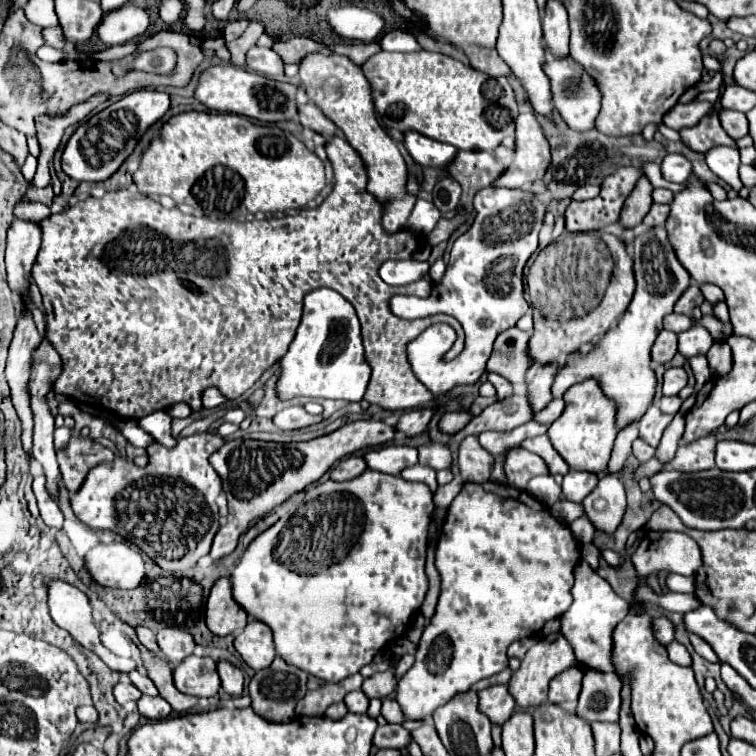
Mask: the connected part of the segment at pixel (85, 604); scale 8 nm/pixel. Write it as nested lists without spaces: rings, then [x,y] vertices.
[[[51,579],[51,581],[47,583],[47,589],[49,589],[49,609],[51,609],[51,617],[53,617],[53,621],[55,621],[61,629],[69,631],[71,637],[73,637],[77,643],[81,643],[83,647],[87,647],[87,649],[91,649],[93,653],[97,653],[113,671],[129,673],[129,671],[135,669],[135,661],[133,661],[133,659],[123,661],[121,657],[113,655],[107,647],[101,645],[101,641],[99,641],[99,629],[97,629],[97,625],[95,625],[95,621],[93,621],[93,609],[91,609],[91,605],[89,605],[89,597],[87,597],[81,589],[77,589],[75,585],[69,585],[67,581],[61,581],[61,579]]]

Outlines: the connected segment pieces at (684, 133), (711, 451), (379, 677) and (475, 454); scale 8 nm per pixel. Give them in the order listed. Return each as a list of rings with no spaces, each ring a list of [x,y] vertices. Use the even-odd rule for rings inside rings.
[[[711,111],[709,115],[705,115],[695,127],[687,127],[681,129],[681,137],[683,141],[699,153],[707,153],[711,147],[717,145],[729,145],[729,147],[737,147],[735,141],[723,131],[719,117],[715,115],[715,111]]]
[[[715,435],[699,437],[691,443],[683,443],[675,457],[671,459],[671,469],[677,471],[701,471],[701,469],[713,469],[715,467]]]
[[[385,671],[385,673],[375,673],[373,677],[363,681],[363,691],[367,693],[367,697],[377,697],[377,699],[385,699],[389,697],[397,687],[397,677],[393,671]]]
[[[469,435],[459,447],[459,469],[463,481],[487,481],[493,469],[495,457],[479,445],[477,435]]]

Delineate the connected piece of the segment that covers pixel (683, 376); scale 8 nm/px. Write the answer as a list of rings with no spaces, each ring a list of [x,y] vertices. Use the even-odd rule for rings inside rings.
[[[671,367],[663,375],[663,395],[677,395],[687,385],[687,373],[683,367]]]

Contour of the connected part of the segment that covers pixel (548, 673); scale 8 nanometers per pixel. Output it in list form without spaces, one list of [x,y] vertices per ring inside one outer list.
[[[559,631],[551,633],[527,651],[525,659],[521,661],[521,667],[513,673],[509,681],[509,691],[515,697],[517,705],[521,707],[537,707],[541,703],[547,703],[547,691],[549,691],[551,679],[573,665],[575,665],[575,653],[571,645],[567,645],[567,639],[563,639],[563,633]]]

